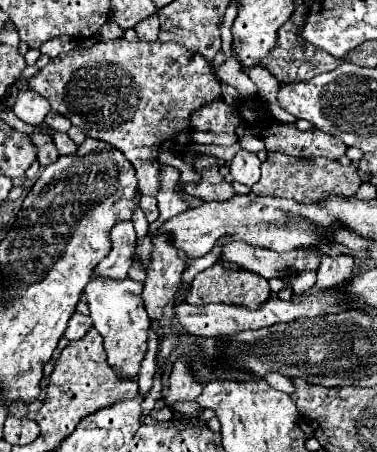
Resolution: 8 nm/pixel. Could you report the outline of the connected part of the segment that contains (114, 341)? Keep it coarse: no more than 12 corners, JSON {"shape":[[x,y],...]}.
{"shape":[[98,275],[86,285],[108,363],[136,379],[150,317],[142,283]]}

